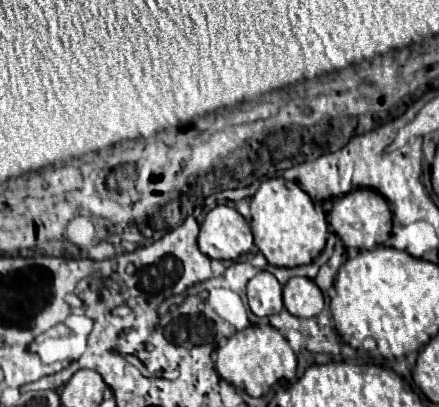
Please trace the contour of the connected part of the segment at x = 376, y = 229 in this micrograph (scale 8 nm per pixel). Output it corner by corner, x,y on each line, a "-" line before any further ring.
357,188
351,190
349,194
341,196
335,200
327,222
331,226
331,230
341,238
341,242
345,246
351,248
375,248
381,246
389,234
391,234
391,210
387,200
377,192
377,190
369,190
369,188

